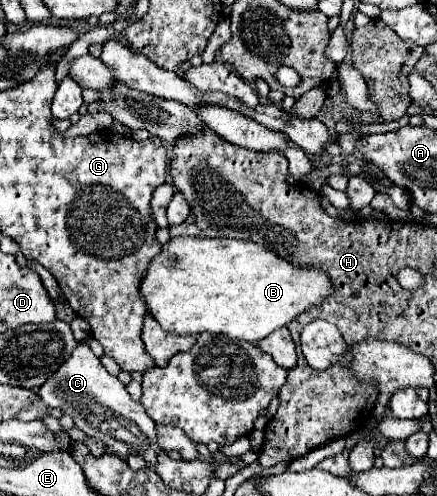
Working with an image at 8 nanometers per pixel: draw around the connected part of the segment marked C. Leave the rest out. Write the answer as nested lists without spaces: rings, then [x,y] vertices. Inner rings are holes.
[[[83,341],[73,349],[69,361],[65,361],[57,373],[39,387],[39,397],[47,407],[57,407],[61,413],[71,415],[81,431],[105,441],[107,449],[123,459],[129,453],[139,453],[149,465],[153,465],[157,453],[161,453],[161,447],[157,447],[155,421],[145,413],[141,403],[129,397],[125,385],[107,373],[101,359]]]

